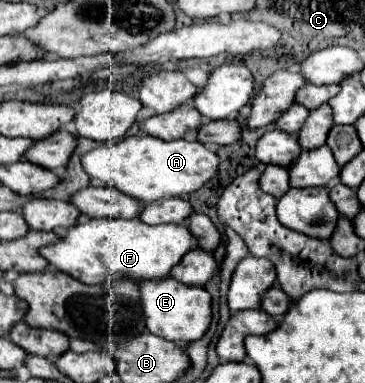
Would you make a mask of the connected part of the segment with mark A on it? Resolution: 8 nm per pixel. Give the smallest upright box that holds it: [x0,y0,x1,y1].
[82,135,218,203]

